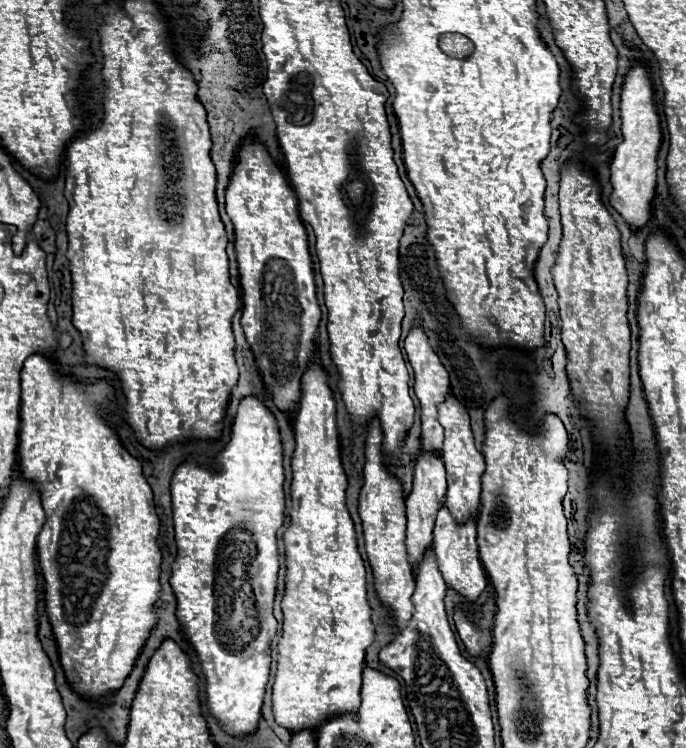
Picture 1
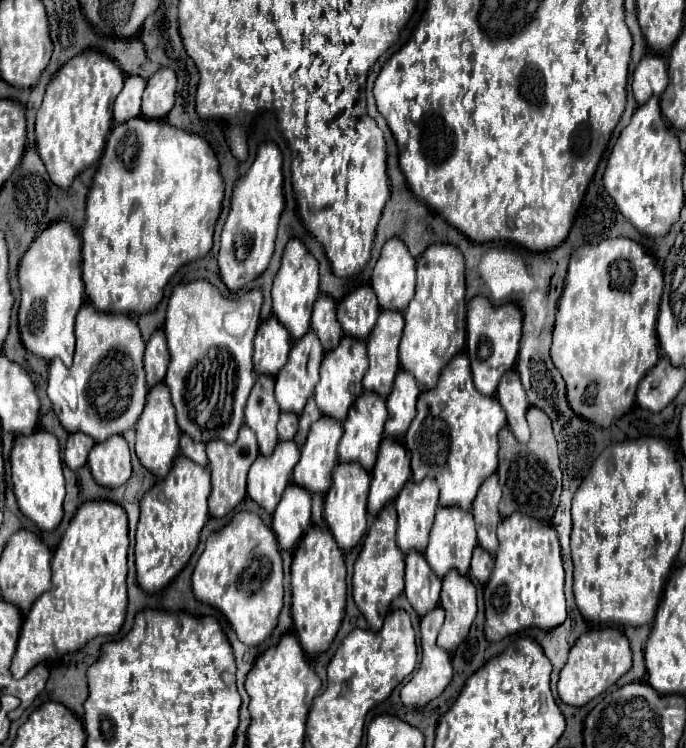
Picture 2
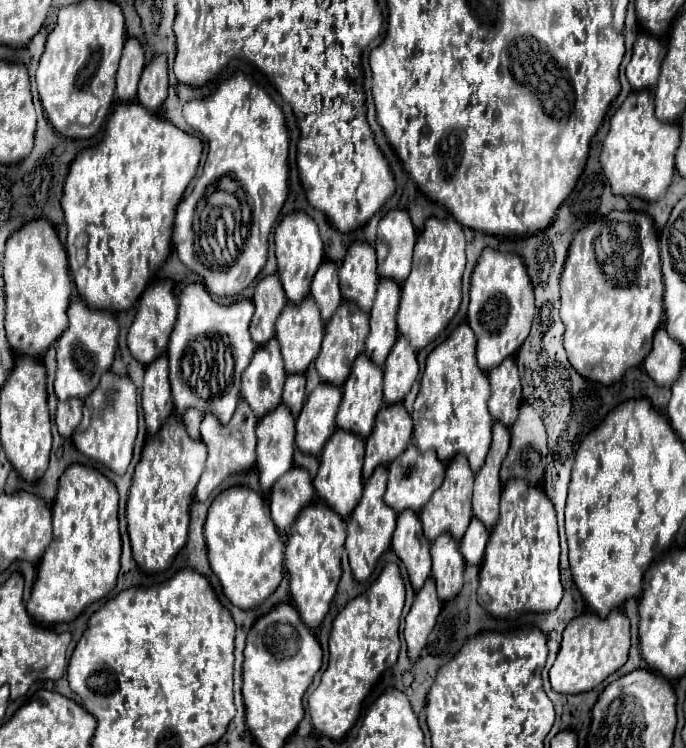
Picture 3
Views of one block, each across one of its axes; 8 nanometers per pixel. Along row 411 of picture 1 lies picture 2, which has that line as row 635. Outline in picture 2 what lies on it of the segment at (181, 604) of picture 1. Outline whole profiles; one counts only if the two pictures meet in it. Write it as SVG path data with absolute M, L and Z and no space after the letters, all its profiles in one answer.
M254 512L234 514L234 518L224 528L220 528L206 540L206 548L198 558L192 576L192 586L198 600L218 608L230 620L240 642L244 642L246 646L256 646L264 642L272 634L282 612L282 558L274 532Z

